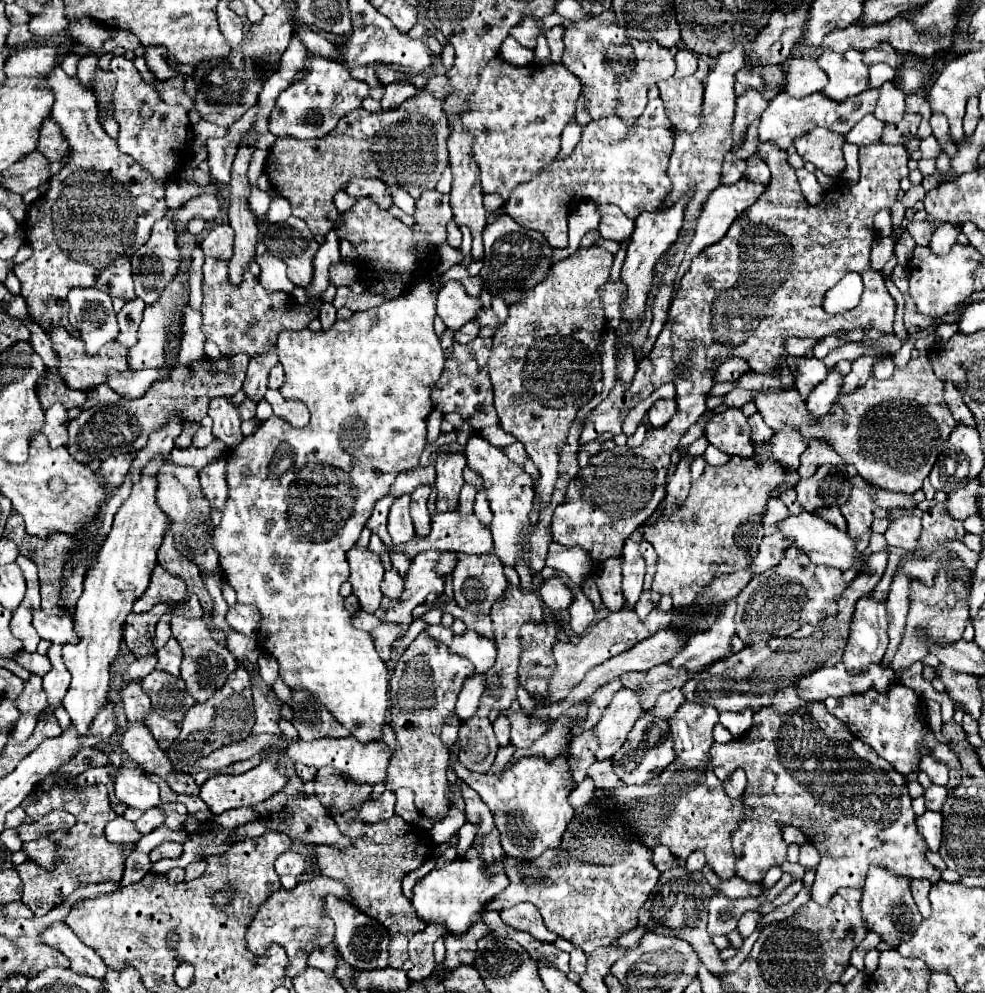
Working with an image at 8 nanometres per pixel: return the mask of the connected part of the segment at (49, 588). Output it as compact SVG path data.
M19 513L11 515L11 519L7 521L5 527L5 535L9 535L9 539L13 539L21 551L21 555L29 557L35 561L37 569L39 569L39 581L41 581L41 609L45 609L45 613L49 615L61 615L61 605L59 605L59 589L61 589L61 575L63 575L63 565L67 561L67 553L77 549L77 543L73 539L69 539L65 533L51 533L47 539L39 539L33 537L25 531L25 523L21 519Z

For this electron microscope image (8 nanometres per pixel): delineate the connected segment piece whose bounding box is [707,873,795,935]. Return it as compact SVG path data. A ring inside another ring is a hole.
M783 873L783 877L771 887L765 889L759 897L745 897L745 899L729 899L725 895L713 895L709 903L709 925L707 931L715 935L725 935L737 927L739 917L745 911L759 911L765 903L771 903L795 877L789 873Z

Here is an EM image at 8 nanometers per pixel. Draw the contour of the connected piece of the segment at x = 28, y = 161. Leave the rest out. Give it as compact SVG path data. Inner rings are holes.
M33 151L33 155L21 159L21 163L15 163L5 173L3 187L7 187L13 193L23 195L29 189L45 185L49 179L51 179L49 159L45 159L45 155L41 155L39 151Z

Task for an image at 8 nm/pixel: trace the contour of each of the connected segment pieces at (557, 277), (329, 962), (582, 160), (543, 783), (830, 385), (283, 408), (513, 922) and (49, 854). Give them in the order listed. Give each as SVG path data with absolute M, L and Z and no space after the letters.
M589 247L589 249L579 249L577 253L573 253L571 257L555 263L553 267L553 275L549 279L545 279L545 283L539 283L533 291L529 291L527 299L521 299L521 303L517 303L517 307L509 307L509 317L507 321L501 325L501 329L497 331L497 335L493 337L493 355L491 355L491 383L495 389L495 409L499 415L499 425L503 427L503 431L511 433L513 437L517 437L523 445L527 455L533 459L533 463L539 469L539 477L537 477L537 485L535 485L535 495L539 497L539 511L543 511L549 503L551 503L551 495L555 489L555 483L559 479L559 447L565 443L569 427L577 415L577 411L587 405L593 395L595 395L595 383L601 381L601 353L599 353L599 343L601 343L601 335L607 327L607 319L605 319L605 307L603 301L599 297L599 287L605 285L611 279L611 263L613 263L613 253L601 249L601 247Z
M333 943L327 944L321 952L317 949L311 952L307 958L307 965L309 967L317 968L319 970L324 971L327 974L333 974L336 965L337 958L336 953L337 950L335 948L334 954L334 945Z
M609 115L585 125L583 137L573 149L571 155L559 159L555 157L549 165L545 165L533 179L519 183L509 201L503 205L503 211L521 227L529 227L533 231L541 231L553 247L567 247L567 219L579 207L581 201L595 201L597 205L613 203L637 219L643 211L661 209L667 195L671 193L671 179L667 175L667 163L673 149L673 131L669 129L643 129L643 127L627 127L617 115Z
M565 751L553 763L545 763L537 757L521 759L521 763L505 771L505 775L469 773L459 761L453 763L453 769L457 771L457 777L479 793L495 815L495 827L501 833L501 845L507 857L517 861L535 861L547 849L557 849L557 843L561 843L561 837L575 815L567 801L573 783L569 777L569 765L565 763Z
M831 367L827 379L821 381L821 383L813 389L813 393L809 395L809 399L805 401L809 413L811 413L811 417L813 417L815 421L819 421L821 417L825 417L827 411L831 409L831 405L835 403L837 391L841 389L841 379L843 379L843 377L839 375L839 371L837 371L835 367Z
M267 389L265 401L273 407L273 413L285 421L289 421L293 427L305 427L309 423L309 411L307 407L297 399L283 399L279 391Z
M519 903L519 905L515 905L515 909L505 909L505 911L501 911L501 919L505 925L519 929L519 931L527 931L529 935L533 935L539 941L551 943L557 939L557 935L553 935L553 931L549 931L545 927L545 923L533 903Z
M49 837L33 841L33 843L25 843L23 853L27 855L27 859L35 861L39 867L47 871L53 871L53 867L57 865L57 843Z

